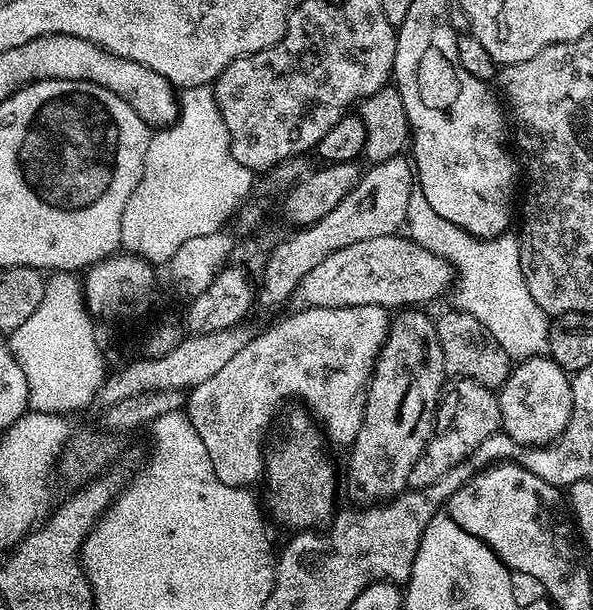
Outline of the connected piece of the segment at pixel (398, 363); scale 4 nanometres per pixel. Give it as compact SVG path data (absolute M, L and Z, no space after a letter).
M403 309L391 320L387 340L379 351L371 383L367 387L365 413L361 429L351 442L347 459L347 495L356 508L374 507L408 490L409 473L413 465L423 456L427 443L435 430L435 409L445 382L445 361L441 353L441 341L437 337L435 319L427 316L423 309Z

